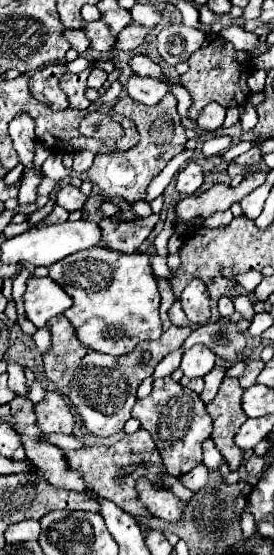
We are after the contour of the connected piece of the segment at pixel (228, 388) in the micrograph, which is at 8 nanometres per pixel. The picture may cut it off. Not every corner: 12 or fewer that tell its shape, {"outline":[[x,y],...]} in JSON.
{"outline":[[225,378],[207,406],[211,440],[231,472],[243,464],[233,442],[247,420],[239,380]]}

